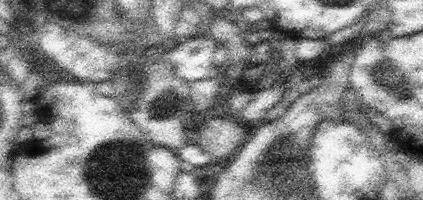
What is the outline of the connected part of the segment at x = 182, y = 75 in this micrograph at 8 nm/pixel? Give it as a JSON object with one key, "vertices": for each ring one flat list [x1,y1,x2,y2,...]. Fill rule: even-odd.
{"vertices":[[191,38,164,53,162,60,172,62,176,68,176,77,188,84,202,79,212,79,218,75,222,77,222,83,226,83,227,72,222,72,222,67,215,67,212,63,217,48,217,42,213,38]]}

